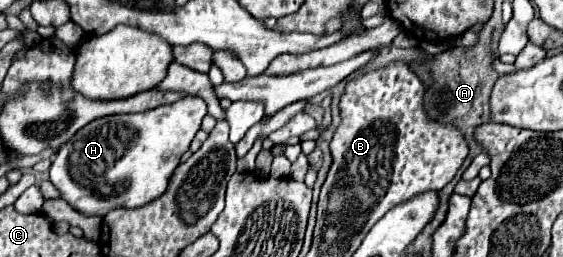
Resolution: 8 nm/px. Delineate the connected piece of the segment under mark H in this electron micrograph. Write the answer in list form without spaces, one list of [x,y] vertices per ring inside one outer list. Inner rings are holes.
[[[185,96],[175,104],[159,106],[137,114],[113,114],[97,118],[81,128],[73,140],[69,140],[55,156],[49,174],[61,198],[71,204],[77,212],[87,216],[105,216],[113,208],[143,208],[157,200],[169,184],[173,170],[179,166],[179,158],[189,150],[195,134],[201,128],[201,120],[207,114],[207,104],[199,96]]]

